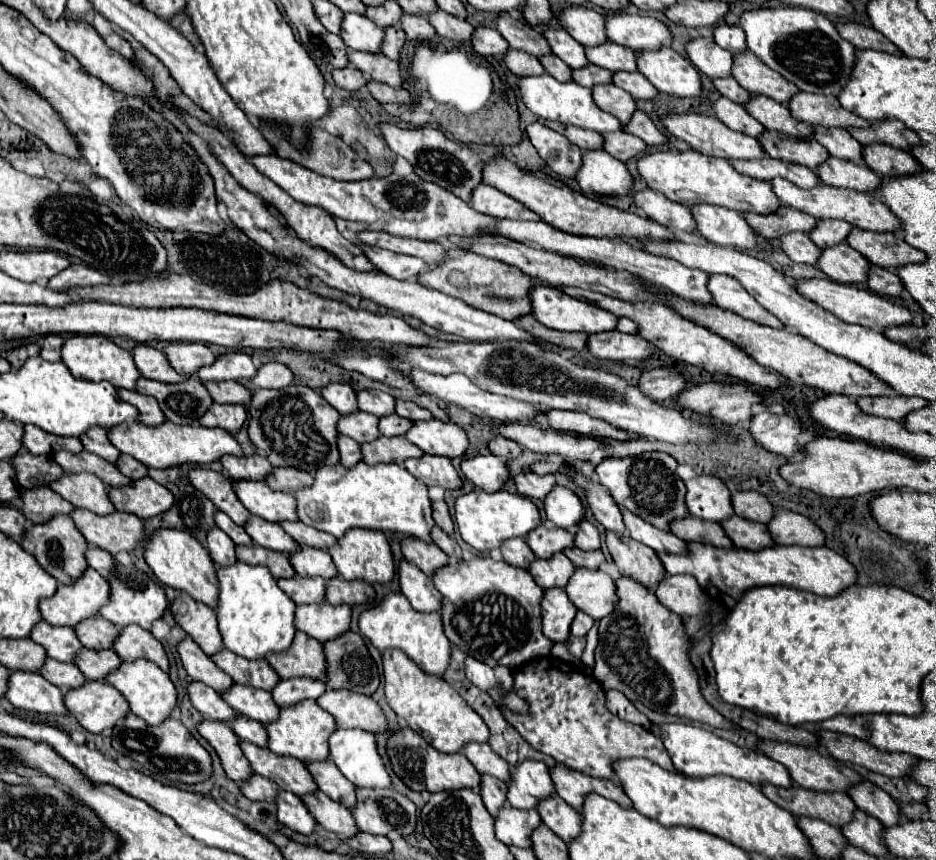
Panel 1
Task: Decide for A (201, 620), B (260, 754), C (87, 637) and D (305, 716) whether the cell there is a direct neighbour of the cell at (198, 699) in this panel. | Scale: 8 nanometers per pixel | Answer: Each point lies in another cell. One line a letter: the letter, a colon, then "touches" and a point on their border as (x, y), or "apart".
A: apart
B: apart
C: apart
D: apart

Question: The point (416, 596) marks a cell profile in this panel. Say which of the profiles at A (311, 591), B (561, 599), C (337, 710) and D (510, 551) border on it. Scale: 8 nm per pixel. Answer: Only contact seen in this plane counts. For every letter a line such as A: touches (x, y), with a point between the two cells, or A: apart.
A: apart
B: apart
C: apart
D: apart

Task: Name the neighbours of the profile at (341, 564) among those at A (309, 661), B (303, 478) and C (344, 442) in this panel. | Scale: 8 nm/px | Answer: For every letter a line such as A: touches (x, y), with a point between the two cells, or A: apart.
A: apart
B: apart
C: apart

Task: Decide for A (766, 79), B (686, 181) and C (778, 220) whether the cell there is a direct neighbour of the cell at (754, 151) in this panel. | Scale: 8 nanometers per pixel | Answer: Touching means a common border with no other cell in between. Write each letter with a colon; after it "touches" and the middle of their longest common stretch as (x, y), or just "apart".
A: apart
B: touches (709, 155)
C: apart

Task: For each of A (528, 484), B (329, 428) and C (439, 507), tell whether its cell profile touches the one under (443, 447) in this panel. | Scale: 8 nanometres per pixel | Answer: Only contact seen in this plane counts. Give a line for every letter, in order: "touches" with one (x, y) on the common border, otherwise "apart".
A: apart
B: apart
C: apart

